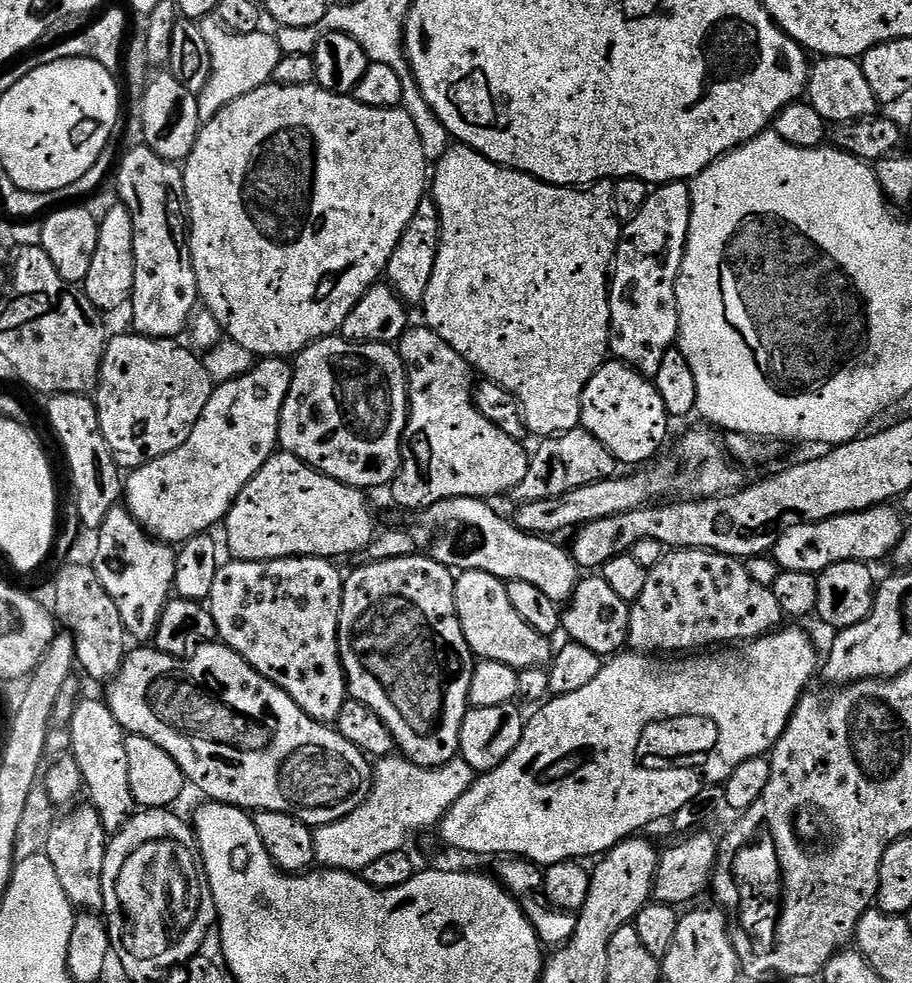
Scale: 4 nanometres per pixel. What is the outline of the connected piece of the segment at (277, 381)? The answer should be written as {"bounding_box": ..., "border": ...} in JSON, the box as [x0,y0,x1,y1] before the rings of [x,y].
{"bounding_box":[126,358,294,546],"border":[[[264,358],[249,372],[225,384],[213,387],[212,397],[198,422],[192,427],[188,441],[178,450],[157,460],[131,469],[126,476],[126,507],[143,528],[163,540],[178,546],[191,537],[205,535],[219,525],[238,494],[262,470],[264,463],[274,455],[280,442],[280,419],[286,398],[290,394],[294,368],[284,358]]]}

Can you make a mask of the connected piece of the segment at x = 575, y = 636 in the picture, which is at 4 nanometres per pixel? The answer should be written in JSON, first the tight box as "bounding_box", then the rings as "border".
{"bounding_box":[562,574,634,658],"border":[[[592,574],[589,576],[592,576],[589,580],[588,577],[581,579],[580,583],[576,585],[571,600],[568,601],[563,609],[562,628],[565,633],[568,631],[567,639],[571,643],[586,646],[586,650],[594,650],[594,654],[598,654],[601,658],[611,658],[627,645],[624,644],[627,640],[629,643],[630,629],[634,624],[634,616],[630,611],[629,601],[618,598],[618,594],[614,594],[614,590],[610,590],[610,586],[604,580],[603,575]]]}

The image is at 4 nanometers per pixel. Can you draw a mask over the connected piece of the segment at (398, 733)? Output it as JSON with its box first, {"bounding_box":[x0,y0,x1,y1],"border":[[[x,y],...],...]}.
{"bounding_box":[340,554,478,768],"border":[[[423,554],[383,560],[377,564],[364,562],[361,565],[361,568],[347,573],[340,611],[340,661],[344,667],[344,678],[348,682],[349,697],[370,706],[370,710],[374,710],[374,714],[378,714],[378,718],[386,722],[396,747],[405,760],[420,767],[440,768],[460,755],[460,731],[470,707],[468,703],[470,680],[478,663],[477,657],[473,656],[466,642],[466,634],[462,634],[462,626],[456,613],[456,576],[453,569],[438,563],[431,555],[423,556]]]}

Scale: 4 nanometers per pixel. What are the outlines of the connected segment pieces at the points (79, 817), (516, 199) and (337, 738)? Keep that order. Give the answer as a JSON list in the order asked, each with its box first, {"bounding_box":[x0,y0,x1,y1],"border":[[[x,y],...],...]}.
[{"bounding_box":[46,806,110,912],"border":[[[91,806],[71,809],[68,817],[57,819],[50,838],[46,854],[50,858],[50,866],[54,866],[54,874],[58,874],[58,882],[62,882],[62,890],[66,890],[66,898],[73,909],[85,912],[104,912],[104,886],[106,873],[106,850],[110,834],[102,826],[96,809]]]},{"bounding_box":[422,146,621,438],"border":[[[463,146],[449,147],[448,153],[435,161],[430,176],[430,196],[435,200],[440,215],[440,245],[438,258],[434,262],[434,275],[430,286],[426,286],[426,298],[422,305],[423,323],[436,331],[438,338],[450,342],[466,363],[472,365],[484,380],[492,380],[520,399],[525,424],[529,433],[536,438],[558,436],[562,432],[572,432],[581,427],[582,398],[590,378],[602,367],[610,356],[608,347],[608,327],[610,326],[610,306],[608,289],[610,269],[616,258],[616,248],[620,244],[621,221],[616,219],[612,205],[612,184],[597,182],[591,186],[559,188],[557,184],[547,184],[538,178],[518,172],[514,168],[503,168],[492,160],[487,160],[480,152]]]},{"bounding_box":[106,642,374,826],"border":[[[223,642],[207,644],[198,649],[193,656],[187,658],[171,656],[161,652],[155,646],[136,647],[140,648],[134,649],[133,652],[131,649],[125,655],[120,673],[107,685],[107,688],[109,687],[108,696],[106,695],[107,706],[114,714],[114,718],[118,718],[118,722],[124,727],[125,733],[150,738],[150,742],[154,742],[154,746],[162,746],[162,750],[166,750],[166,754],[170,754],[170,758],[174,758],[174,762],[178,762],[185,781],[191,787],[193,784],[204,795],[204,798],[217,804],[229,804],[235,808],[251,810],[253,813],[281,812],[282,814],[290,814],[306,825],[319,826],[346,818],[346,814],[358,810],[358,806],[365,804],[371,796],[374,768],[369,757],[350,742],[346,742],[346,738],[342,738],[342,734],[337,732],[335,727],[320,724],[314,718],[307,716],[298,706],[298,702],[294,702],[294,698],[290,698],[290,694],[286,694],[286,690],[282,690],[274,682],[259,676],[227,644]]]}]

